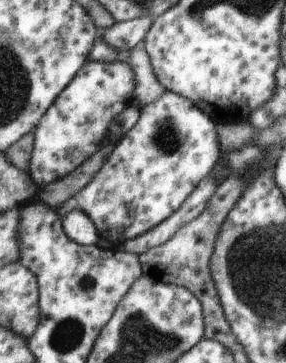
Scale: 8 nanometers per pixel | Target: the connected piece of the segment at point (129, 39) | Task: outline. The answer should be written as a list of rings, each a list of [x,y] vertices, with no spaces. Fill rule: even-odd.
[[[136,17],[127,21],[116,22],[108,29],[101,31],[100,36],[110,47],[118,51],[129,51],[141,45],[146,33],[152,27],[153,18]]]

